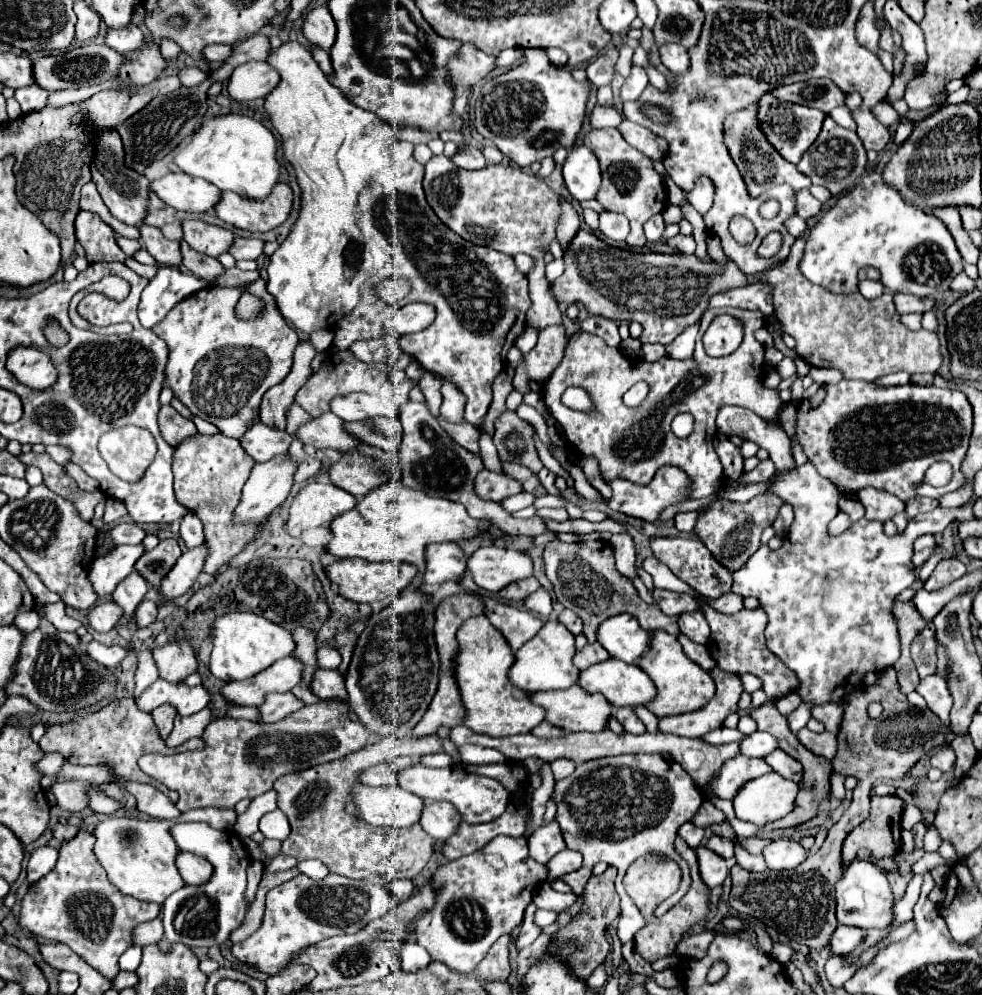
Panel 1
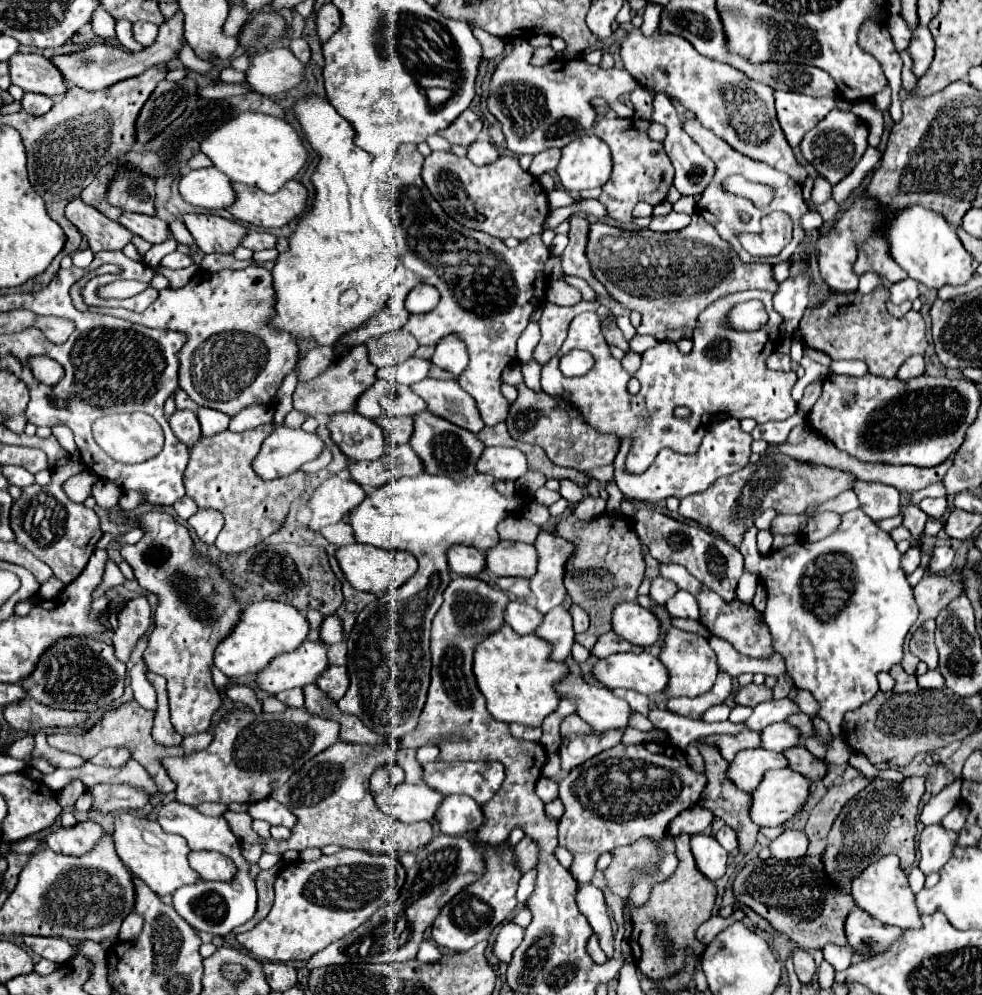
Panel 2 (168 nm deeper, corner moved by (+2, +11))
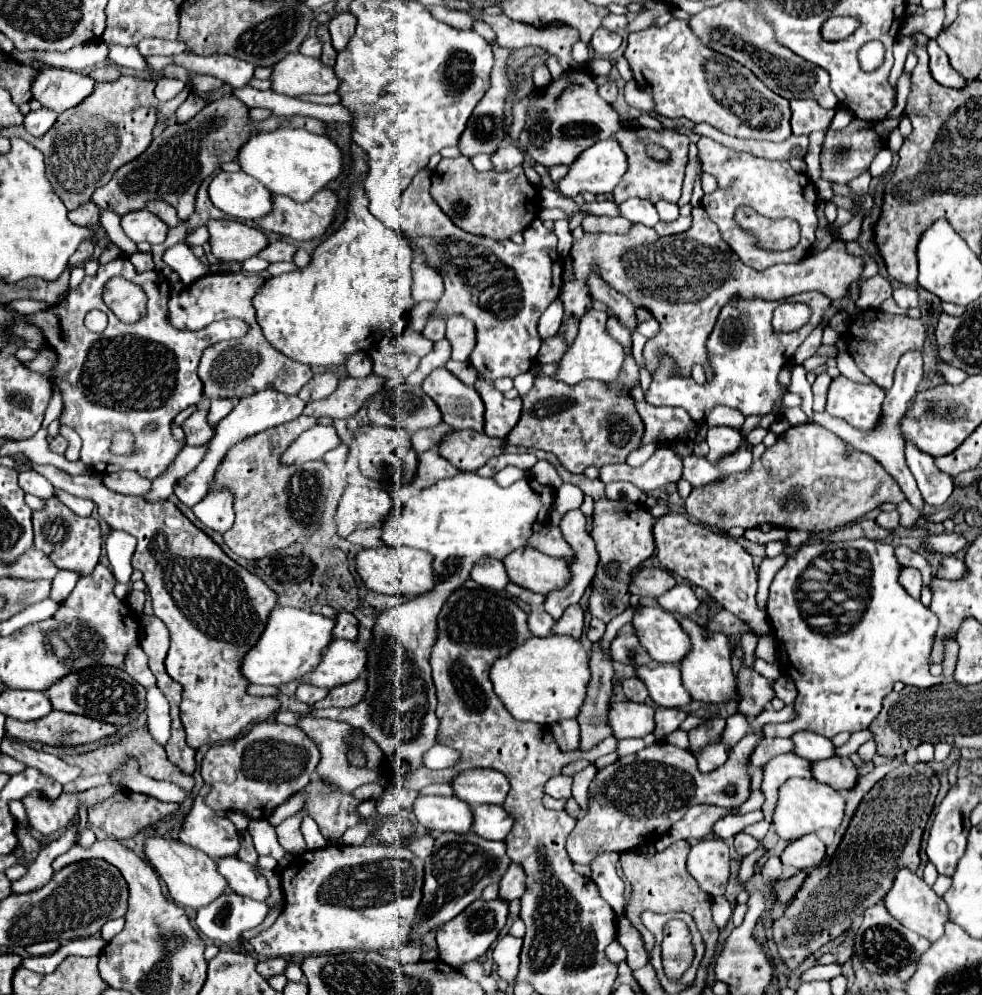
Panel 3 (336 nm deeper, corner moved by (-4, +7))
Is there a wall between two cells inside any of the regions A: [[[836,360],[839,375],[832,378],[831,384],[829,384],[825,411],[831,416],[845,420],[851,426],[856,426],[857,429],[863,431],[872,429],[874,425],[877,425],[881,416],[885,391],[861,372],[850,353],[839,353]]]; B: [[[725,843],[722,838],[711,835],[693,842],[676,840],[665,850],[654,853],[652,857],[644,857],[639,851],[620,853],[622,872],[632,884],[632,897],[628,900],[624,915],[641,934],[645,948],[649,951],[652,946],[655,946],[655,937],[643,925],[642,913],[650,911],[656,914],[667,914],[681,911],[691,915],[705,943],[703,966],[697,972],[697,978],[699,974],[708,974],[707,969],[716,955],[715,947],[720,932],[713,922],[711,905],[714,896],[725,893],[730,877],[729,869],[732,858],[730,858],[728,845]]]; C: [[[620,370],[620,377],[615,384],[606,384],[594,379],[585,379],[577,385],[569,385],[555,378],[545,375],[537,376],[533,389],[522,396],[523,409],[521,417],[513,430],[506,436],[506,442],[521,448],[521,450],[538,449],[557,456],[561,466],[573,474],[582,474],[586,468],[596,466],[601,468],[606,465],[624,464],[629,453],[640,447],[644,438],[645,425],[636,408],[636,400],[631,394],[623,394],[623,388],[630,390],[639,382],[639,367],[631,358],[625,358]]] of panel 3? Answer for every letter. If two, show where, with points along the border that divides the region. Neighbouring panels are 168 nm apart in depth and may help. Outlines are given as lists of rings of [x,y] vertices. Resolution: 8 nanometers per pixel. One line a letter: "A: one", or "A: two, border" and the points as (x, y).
A: two, border (839, 374), (853, 381), (873, 384)
B: two, border (691, 842), (686, 860), (686, 870), (698, 887), (712, 897)
C: one

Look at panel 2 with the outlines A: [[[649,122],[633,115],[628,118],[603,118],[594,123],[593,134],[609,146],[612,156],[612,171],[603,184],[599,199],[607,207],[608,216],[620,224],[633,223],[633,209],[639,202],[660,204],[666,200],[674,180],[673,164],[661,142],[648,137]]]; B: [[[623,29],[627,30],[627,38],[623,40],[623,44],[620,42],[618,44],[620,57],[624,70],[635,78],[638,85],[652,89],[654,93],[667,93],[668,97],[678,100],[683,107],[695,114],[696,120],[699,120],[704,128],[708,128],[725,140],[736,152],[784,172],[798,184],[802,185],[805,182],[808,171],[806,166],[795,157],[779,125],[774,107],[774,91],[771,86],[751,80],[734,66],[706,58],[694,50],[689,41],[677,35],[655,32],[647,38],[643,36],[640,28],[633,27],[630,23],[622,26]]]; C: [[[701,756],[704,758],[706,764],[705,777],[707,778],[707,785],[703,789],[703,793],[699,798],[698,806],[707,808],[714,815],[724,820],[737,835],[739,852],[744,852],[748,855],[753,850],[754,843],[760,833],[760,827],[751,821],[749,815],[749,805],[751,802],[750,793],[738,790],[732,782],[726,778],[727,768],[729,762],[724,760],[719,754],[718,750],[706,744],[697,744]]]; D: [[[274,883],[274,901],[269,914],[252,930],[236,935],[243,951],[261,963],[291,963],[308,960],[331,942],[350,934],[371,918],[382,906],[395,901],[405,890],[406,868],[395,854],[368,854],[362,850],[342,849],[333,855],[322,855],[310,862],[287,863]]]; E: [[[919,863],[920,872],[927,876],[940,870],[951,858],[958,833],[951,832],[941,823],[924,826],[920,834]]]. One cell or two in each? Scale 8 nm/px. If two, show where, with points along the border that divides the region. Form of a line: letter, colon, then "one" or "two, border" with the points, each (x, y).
A: one
B: one
C: one
D: one
E: one

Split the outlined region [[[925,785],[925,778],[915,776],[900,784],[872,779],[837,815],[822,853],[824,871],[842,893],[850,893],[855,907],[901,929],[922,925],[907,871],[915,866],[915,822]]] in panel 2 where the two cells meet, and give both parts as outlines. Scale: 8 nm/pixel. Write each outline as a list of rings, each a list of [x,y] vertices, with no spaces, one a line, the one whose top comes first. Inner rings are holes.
[[[915,776],[905,778],[900,784],[887,781],[886,779],[872,779],[872,782],[869,782],[867,787],[863,787],[859,794],[856,794],[843,807],[840,814],[837,815],[831,831],[829,831],[827,845],[822,853],[824,871],[826,871],[830,880],[835,882],[837,888],[842,893],[850,893],[852,878],[860,874],[867,865],[876,862],[881,856],[892,854],[895,857],[899,857],[900,868],[903,871],[909,871],[912,866],[915,866],[916,843],[913,842],[915,840],[915,822],[917,822],[919,815],[918,804],[920,804],[926,790],[925,785],[925,778]]]
[[[895,855],[881,856],[876,862],[867,865],[860,874],[854,876],[850,895],[855,907],[866,911],[879,922],[901,929],[918,929],[922,925],[915,895],[908,883],[907,871],[900,868],[899,857],[895,857]]]

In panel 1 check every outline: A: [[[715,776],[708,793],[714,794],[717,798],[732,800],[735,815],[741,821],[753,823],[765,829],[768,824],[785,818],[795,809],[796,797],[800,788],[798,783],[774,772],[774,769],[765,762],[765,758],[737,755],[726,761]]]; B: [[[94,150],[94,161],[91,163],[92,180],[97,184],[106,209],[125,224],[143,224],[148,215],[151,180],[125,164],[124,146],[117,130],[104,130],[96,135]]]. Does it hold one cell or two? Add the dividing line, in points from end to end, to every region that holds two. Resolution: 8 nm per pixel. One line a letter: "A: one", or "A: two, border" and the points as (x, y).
A: two, border (773, 772), (766, 772), (749, 780), (732, 799)
B: one

